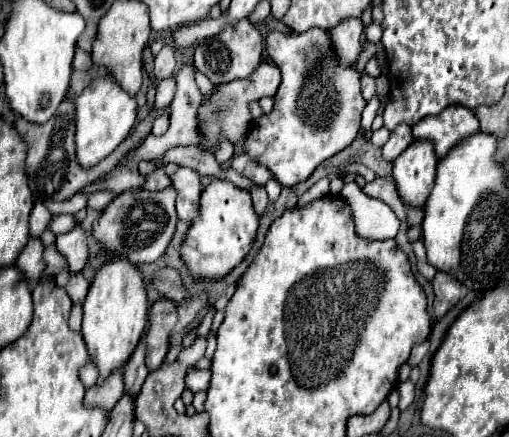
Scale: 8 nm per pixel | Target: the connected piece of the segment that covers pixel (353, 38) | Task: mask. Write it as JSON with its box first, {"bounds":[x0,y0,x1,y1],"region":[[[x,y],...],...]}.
{"bounds":[328,17,364,67],"region":[[[358,17],[344,19],[336,27],[332,27],[328,33],[330,33],[332,49],[336,53],[338,63],[344,65],[344,67],[354,65],[358,55],[364,49],[364,43],[362,43],[364,25],[362,25],[362,21]]]}

